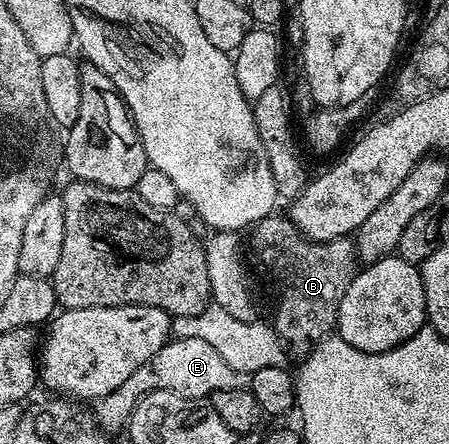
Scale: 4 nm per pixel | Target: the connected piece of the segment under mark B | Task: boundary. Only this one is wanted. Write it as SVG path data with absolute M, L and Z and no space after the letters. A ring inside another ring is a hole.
M268 216L255 223L250 231L251 246L279 285L279 303L273 317L275 333L288 347L307 352L336 329L339 300L357 273L357 247L350 237L312 242L294 226L290 217L275 217Z

